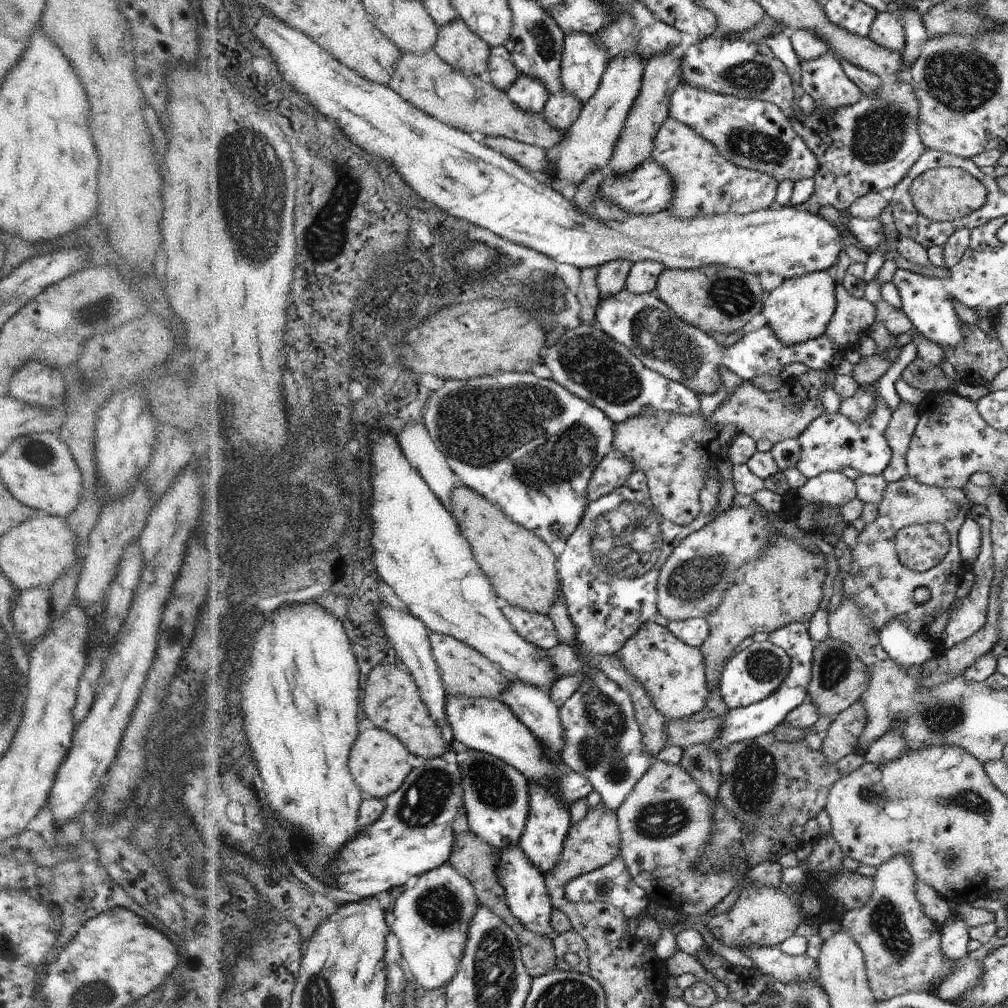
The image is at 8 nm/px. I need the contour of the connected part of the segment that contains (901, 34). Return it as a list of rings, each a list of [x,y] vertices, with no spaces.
[[[881,12],[875,17],[868,37],[892,52],[902,51],[904,45],[907,44],[907,35],[902,20],[890,12]]]

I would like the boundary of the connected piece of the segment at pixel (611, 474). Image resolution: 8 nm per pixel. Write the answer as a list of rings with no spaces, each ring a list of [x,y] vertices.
[[[615,448],[610,450],[591,478],[586,494],[588,502],[610,494],[618,486],[624,485],[633,471],[632,462],[628,462],[628,458],[622,452],[618,452]]]

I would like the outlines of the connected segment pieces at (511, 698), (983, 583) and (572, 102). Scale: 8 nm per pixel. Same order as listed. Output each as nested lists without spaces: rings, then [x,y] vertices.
[[[512,678],[499,700],[511,707],[516,718],[542,738],[550,750],[563,752],[566,730],[560,722],[559,707],[548,693]]]
[[[979,501],[973,502],[970,508],[969,516],[978,523],[980,526],[980,532],[982,534],[982,544],[980,546],[980,552],[978,553],[978,559],[972,566],[972,573],[975,576],[975,581],[971,591],[966,595],[962,604],[958,608],[954,608],[950,612],[950,618],[948,618],[948,624],[946,628],[942,630],[941,636],[942,642],[944,642],[947,649],[952,648],[959,641],[966,640],[969,636],[976,634],[979,630],[982,630],[986,626],[990,593],[992,592],[993,579],[996,575],[995,560],[993,558],[992,539],[990,536],[991,516],[987,510],[987,506],[981,504]]]
[[[565,88],[552,94],[541,115],[544,122],[566,132],[576,122],[582,107],[582,102],[578,102],[578,98],[574,98],[574,94]]]

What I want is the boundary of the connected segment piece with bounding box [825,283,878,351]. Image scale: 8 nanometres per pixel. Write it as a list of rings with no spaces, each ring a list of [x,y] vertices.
[[[836,283],[835,295],[835,314],[825,333],[845,351],[853,347],[878,318],[872,303],[850,295],[842,284]]]

